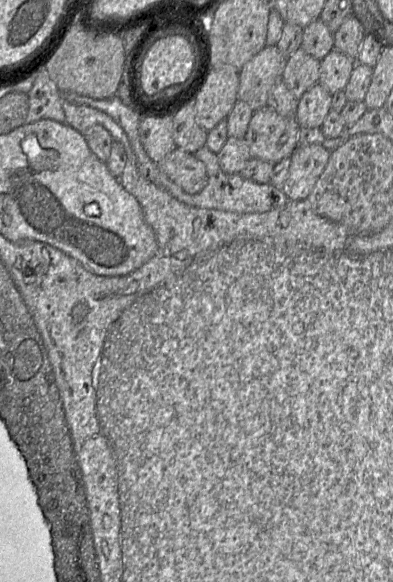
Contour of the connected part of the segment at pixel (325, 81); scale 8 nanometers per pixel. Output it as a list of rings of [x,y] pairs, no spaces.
[[[333,49],[320,61],[319,83],[331,94],[345,90],[356,59]]]

